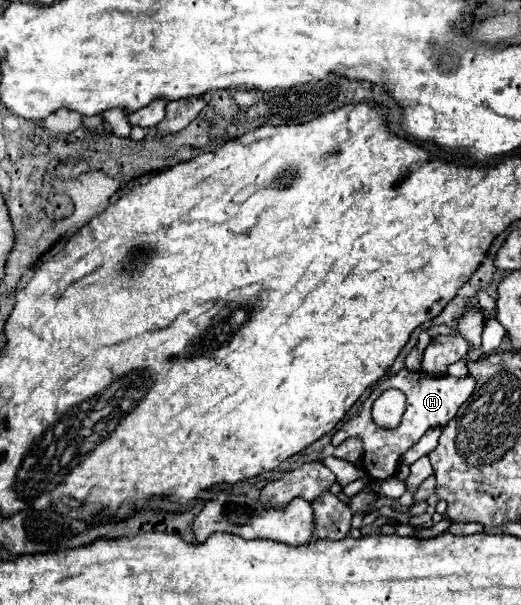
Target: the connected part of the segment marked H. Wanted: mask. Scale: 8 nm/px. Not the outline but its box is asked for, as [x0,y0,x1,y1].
[331,369,474,479]

